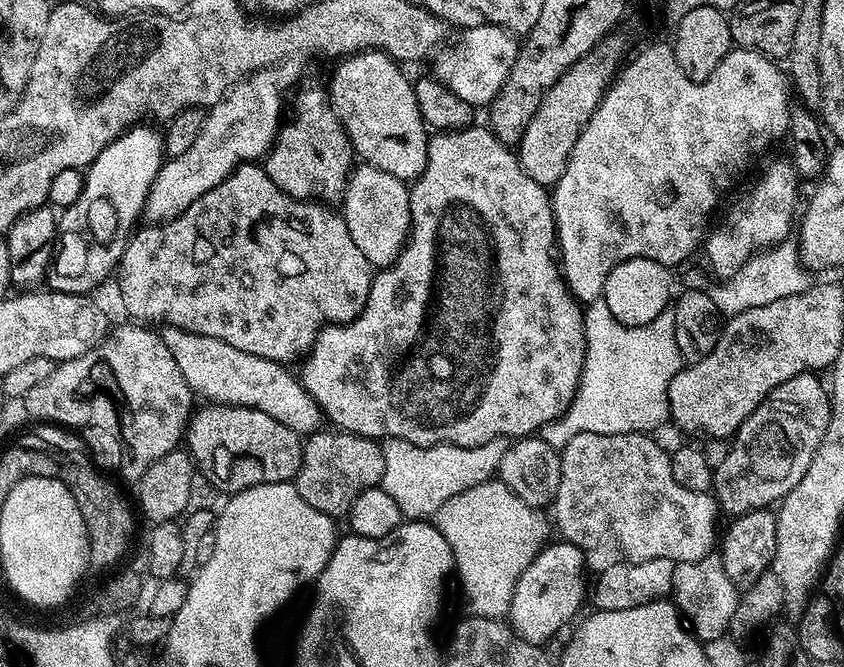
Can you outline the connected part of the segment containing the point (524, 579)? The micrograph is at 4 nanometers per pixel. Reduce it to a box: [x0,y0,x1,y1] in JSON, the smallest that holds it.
[507,542,586,645]

